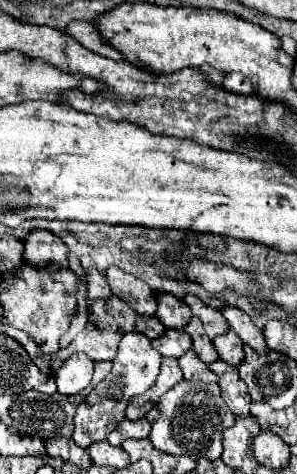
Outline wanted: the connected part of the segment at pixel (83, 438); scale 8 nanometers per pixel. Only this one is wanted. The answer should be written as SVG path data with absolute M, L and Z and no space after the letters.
M124 335L118 345L118 355L114 359L112 371L94 391L90 391L82 399L82 403L76 409L76 417L74 417L76 429L72 435L76 445L80 445L82 449L88 449L90 443L104 441L108 437L108 433L116 427L116 423L120 423L124 419L128 401L134 395L140 395L140 393L148 391L148 387L152 387L152 383L156 381L156 375L160 371L160 363L162 363L162 357L150 345L150 339L146 335Z

